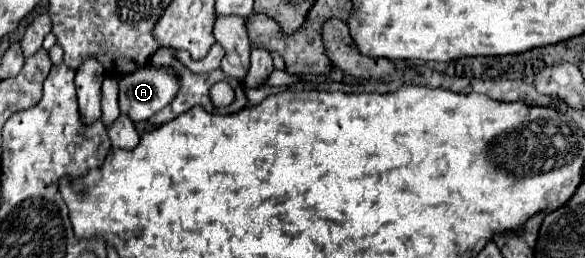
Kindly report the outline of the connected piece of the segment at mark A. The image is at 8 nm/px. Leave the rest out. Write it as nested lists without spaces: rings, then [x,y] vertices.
[[[142,67],[124,77],[118,77],[118,105],[120,113],[128,115],[134,123],[150,119],[164,109],[178,91],[176,73],[166,69]]]

